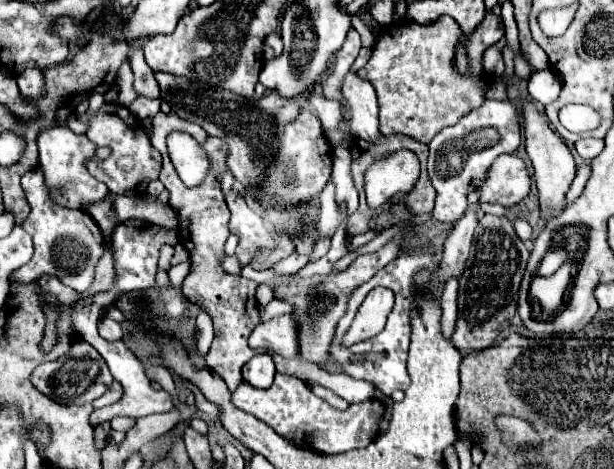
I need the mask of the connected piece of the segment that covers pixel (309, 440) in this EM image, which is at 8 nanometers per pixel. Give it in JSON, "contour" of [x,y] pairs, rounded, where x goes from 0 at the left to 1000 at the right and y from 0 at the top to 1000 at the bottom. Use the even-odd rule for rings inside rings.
{"contour":[[[458,795],[448,800],[448,812],[438,829],[419,829],[396,812],[376,838],[376,859],[386,872],[409,881],[422,898],[441,906],[467,940],[523,966],[562,966],[572,957],[598,953],[604,940],[611,940],[617,923],[617,898],[627,885],[627,868],[614,851],[578,859],[565,876],[546,876],[526,851],[513,846],[490,808]]]}

